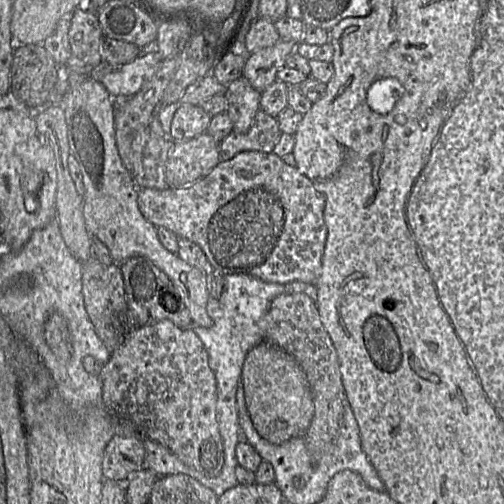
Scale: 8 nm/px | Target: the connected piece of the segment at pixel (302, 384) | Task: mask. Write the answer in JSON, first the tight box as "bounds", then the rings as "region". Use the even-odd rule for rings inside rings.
{"bounds":[241,342,314,445],"region":[[[259,342],[246,355],[241,379],[247,411],[261,438],[279,445],[305,434],[314,406],[305,373],[292,356],[269,342]]]}

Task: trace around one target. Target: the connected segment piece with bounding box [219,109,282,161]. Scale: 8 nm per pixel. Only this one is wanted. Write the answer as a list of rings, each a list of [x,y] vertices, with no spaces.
[[[259,109],[246,133],[232,131],[219,143],[220,161],[227,161],[242,151],[272,152],[281,133],[277,118]]]

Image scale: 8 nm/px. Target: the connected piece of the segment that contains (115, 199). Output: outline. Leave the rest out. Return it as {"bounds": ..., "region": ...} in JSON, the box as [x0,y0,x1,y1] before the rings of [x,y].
{"bounds":[59,78,213,328],"region":[[[87,78],[79,85],[72,86],[63,96],[59,106],[63,109],[68,131],[70,154],[73,155],[82,172],[85,188],[83,196],[83,216],[85,226],[93,238],[103,242],[110,251],[116,264],[122,264],[133,256],[142,256],[149,259],[155,266],[164,272],[189,310],[193,325],[209,328],[213,320],[208,315],[206,307],[210,298],[208,277],[199,269],[182,260],[177,254],[169,252],[159,241],[157,227],[150,223],[139,210],[139,187],[130,171],[124,166],[117,149],[115,138],[116,102],[104,85],[93,78]]]}

